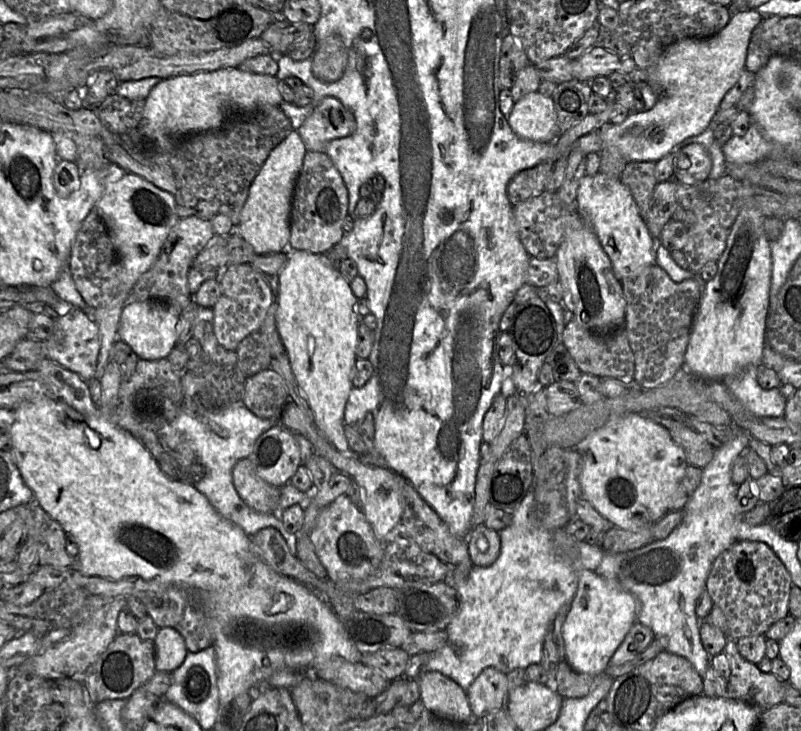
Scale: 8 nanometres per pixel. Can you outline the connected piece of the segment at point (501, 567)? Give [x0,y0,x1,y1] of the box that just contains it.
[424,482,578,692]

